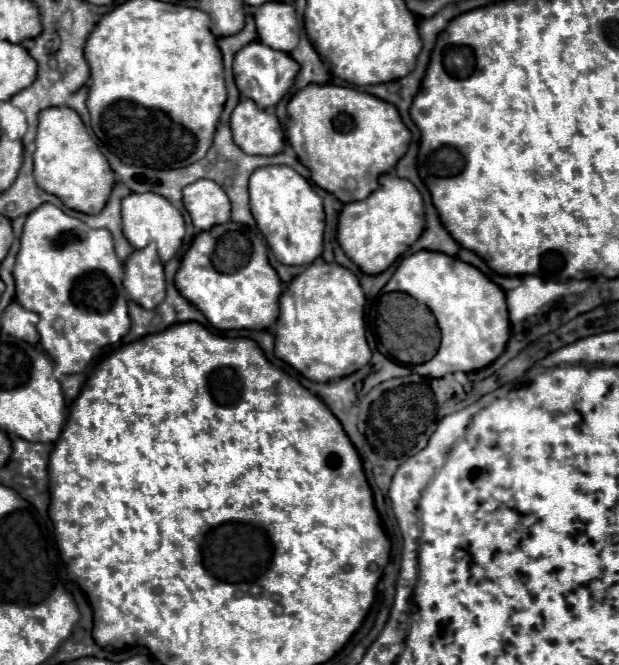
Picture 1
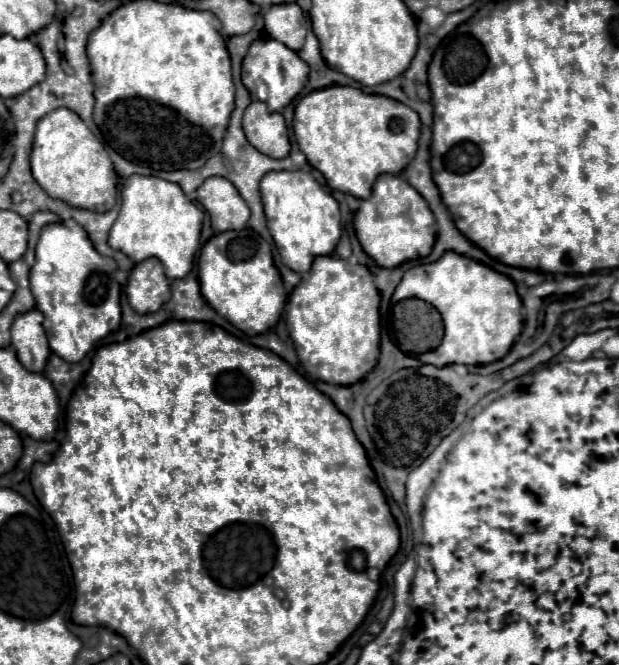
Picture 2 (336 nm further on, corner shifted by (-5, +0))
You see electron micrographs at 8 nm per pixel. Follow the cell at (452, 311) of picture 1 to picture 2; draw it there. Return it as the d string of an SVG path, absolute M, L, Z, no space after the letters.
M445 252L437 262L409 268L395 288L391 300L399 302L411 296L431 302L445 322L441 346L421 354L421 364L443 368L447 364L475 366L501 360L509 352L523 326L521 298L515 290L515 284L507 276L457 252Z

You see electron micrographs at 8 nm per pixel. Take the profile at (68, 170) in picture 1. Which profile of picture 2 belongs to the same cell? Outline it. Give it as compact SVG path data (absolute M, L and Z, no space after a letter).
M57 108L39 120L31 152L31 172L51 198L59 198L69 206L107 212L117 202L117 174L109 154L83 120L69 108Z

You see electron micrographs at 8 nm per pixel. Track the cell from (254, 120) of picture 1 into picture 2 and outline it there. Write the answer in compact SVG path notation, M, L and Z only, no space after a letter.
M253 100L247 106L243 114L243 130L247 140L265 156L285 158L291 150L283 116L271 112L261 100Z

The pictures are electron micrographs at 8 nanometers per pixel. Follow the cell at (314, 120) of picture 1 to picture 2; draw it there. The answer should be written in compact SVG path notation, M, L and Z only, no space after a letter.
M329 86L329 88L313 90L297 102L293 132L309 164L325 176L331 188L347 192L355 198L369 198L371 186L379 174L385 172L399 174L415 158L417 142L421 134L421 120L415 110L393 98L379 94L365 94L363 90L351 86Z

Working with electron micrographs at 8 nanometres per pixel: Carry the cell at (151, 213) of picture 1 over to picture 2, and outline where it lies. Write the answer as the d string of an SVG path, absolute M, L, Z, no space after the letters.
M131 176L121 192L121 210L111 228L109 244L125 252L133 262L143 262L155 256L163 262L167 278L183 278L193 268L193 258L199 248L203 212L187 200L183 190L157 176Z

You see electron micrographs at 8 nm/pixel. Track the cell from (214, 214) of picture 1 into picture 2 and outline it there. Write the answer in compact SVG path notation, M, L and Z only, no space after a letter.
M207 178L197 188L197 202L209 212L213 232L225 232L231 228L247 226L249 208L239 196L237 188L227 178Z

